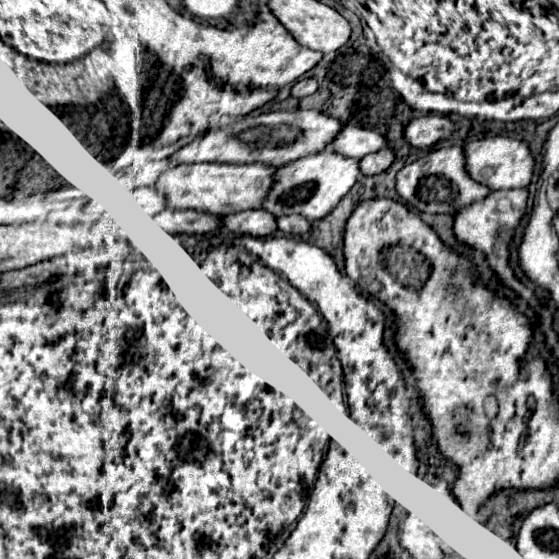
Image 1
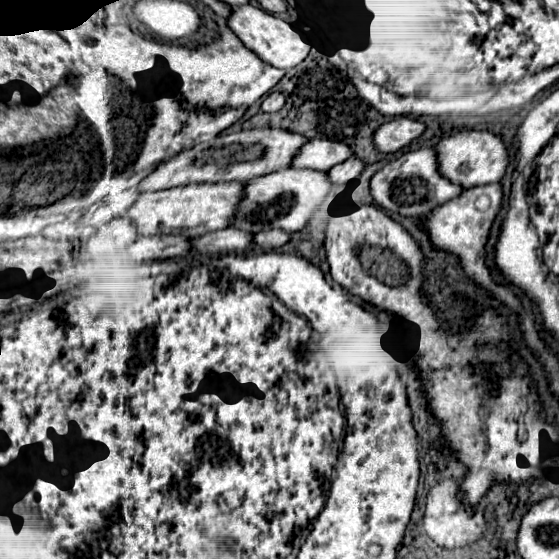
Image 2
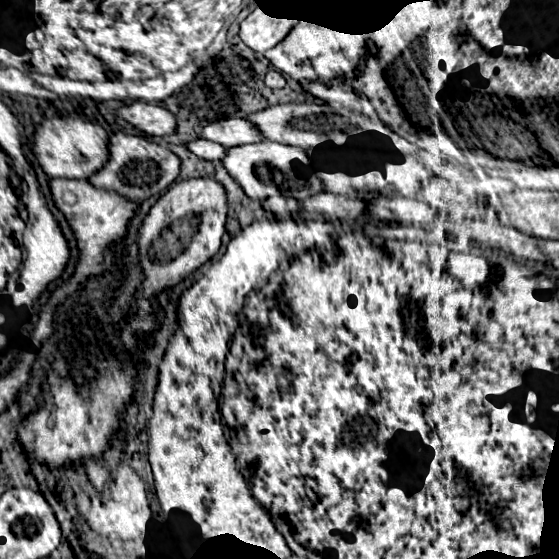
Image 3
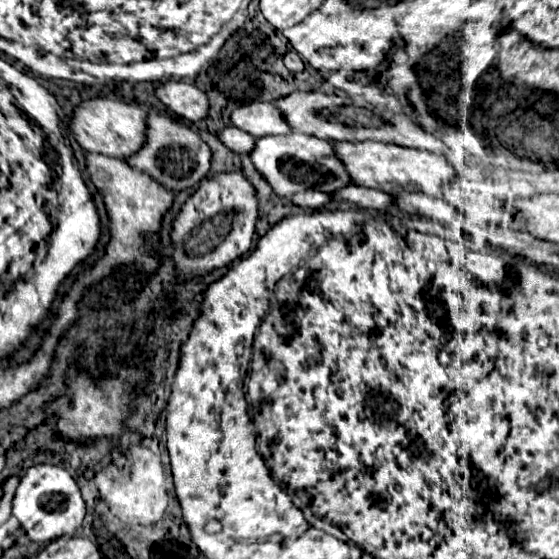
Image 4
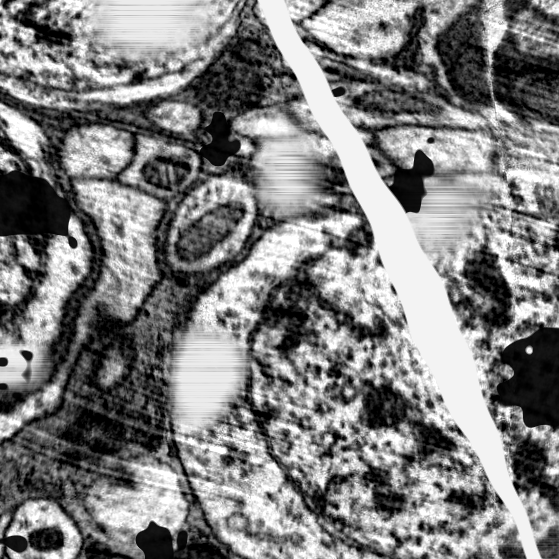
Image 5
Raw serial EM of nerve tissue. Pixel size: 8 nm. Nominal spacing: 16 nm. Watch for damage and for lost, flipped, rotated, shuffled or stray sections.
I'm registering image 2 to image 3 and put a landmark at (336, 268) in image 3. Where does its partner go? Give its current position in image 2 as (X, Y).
(218, 296)

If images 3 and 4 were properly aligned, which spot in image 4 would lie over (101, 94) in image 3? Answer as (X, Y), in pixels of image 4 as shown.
(138, 75)

